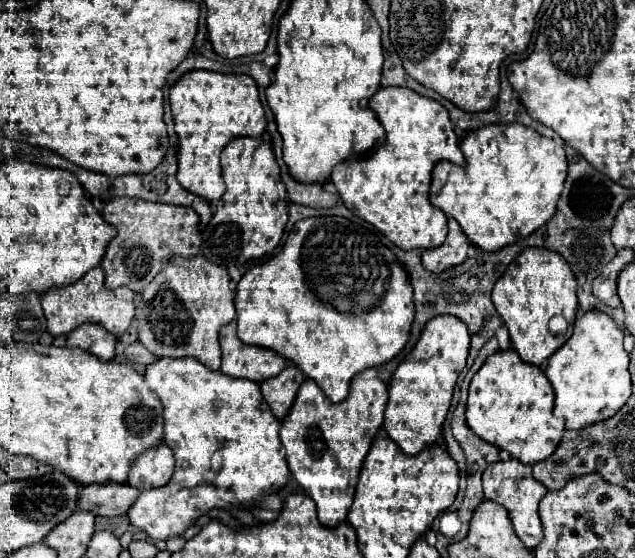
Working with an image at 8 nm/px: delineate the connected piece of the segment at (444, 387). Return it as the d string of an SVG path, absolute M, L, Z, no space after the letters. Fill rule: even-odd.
M440 314L426 322L416 346L396 368L388 386L384 430L402 448L404 454L414 454L422 450L422 446L430 446L436 442L450 408L454 384L462 368L466 366L468 346L468 326L454 316Z

